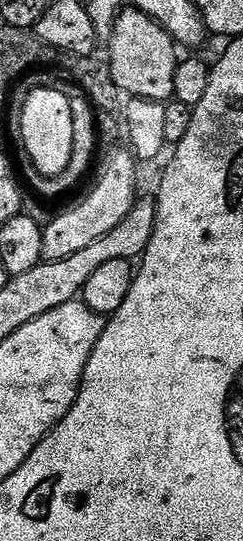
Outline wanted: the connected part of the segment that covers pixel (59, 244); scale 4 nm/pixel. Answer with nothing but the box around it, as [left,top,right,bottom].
[43,152,137,260]

